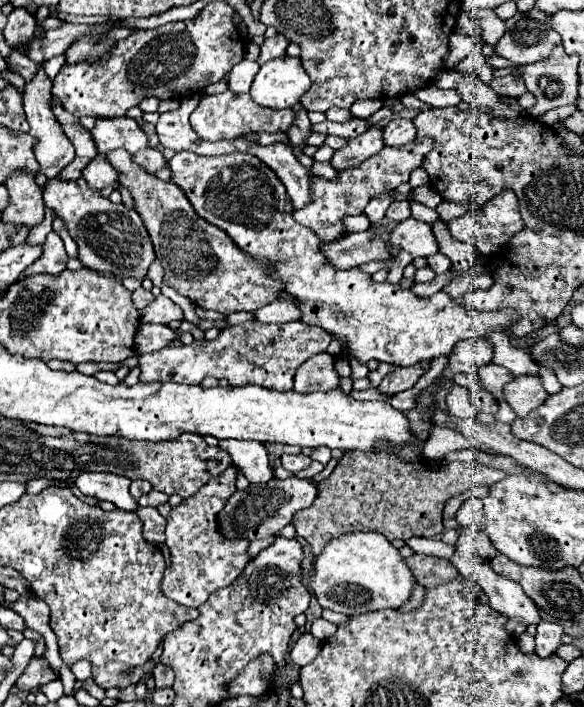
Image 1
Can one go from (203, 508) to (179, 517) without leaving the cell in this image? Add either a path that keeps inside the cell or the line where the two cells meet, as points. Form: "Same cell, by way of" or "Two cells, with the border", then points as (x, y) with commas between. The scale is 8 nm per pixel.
Same cell, by way of (183, 522)

